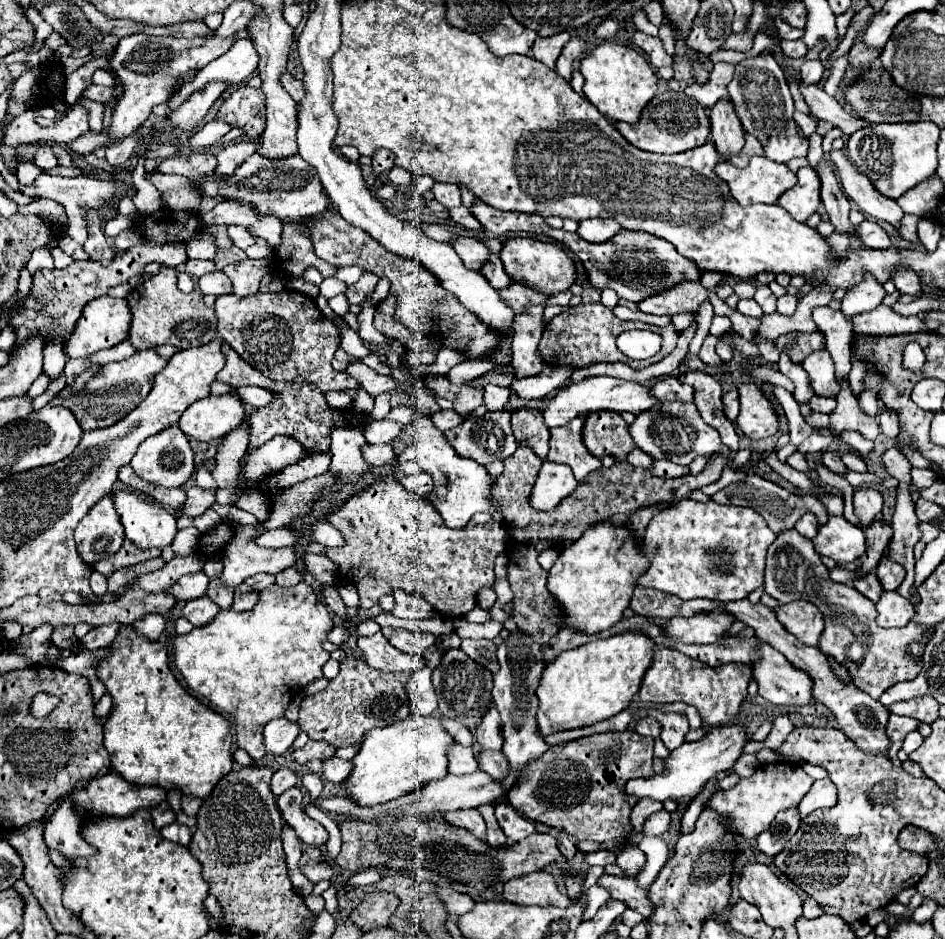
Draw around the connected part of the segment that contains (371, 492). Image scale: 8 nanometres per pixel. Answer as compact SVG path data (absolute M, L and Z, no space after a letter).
M392 476L376 482L362 494L350 498L342 508L334 510L328 516L328 522L344 534L346 546L328 548L326 556L338 566L338 574L342 578L356 582L354 586L358 588L362 608L372 608L378 604L380 596L392 594L392 588L402 588L408 594L424 592L426 600L442 616L464 616L476 606L478 592L494 584L494 560L506 550L506 530L502 524L496 524L490 514L474 515L468 526L462 530L446 528L440 514L428 500L418 500Z

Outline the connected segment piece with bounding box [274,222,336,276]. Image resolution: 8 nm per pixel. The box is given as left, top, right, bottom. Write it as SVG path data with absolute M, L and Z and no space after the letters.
M284 224L282 232L282 246L274 254L274 266L282 276L302 276L302 272L310 266L318 268L322 276L334 276L336 266L320 260L314 254L314 246L308 238L304 226L300 224Z

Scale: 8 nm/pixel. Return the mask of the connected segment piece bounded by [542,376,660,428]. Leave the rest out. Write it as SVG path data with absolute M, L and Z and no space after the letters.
M584 378L580 382L574 382L572 386L568 386L566 390L562 390L556 398L550 400L550 404L542 410L544 422L548 428L554 426L564 426L566 422L570 422L572 418L576 418L578 414L586 414L586 412L600 412L600 410L610 410L610 412L632 412L632 414L642 414L648 410L654 410L660 406L660 400L654 398L654 394L650 392L648 384L638 384L638 382L626 382L626 380L618 380L618 378Z

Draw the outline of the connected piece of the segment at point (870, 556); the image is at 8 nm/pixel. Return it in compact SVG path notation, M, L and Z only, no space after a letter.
M874 520L868 528L864 528L866 534L866 552L860 558L862 560L862 568L858 568L858 576L866 576L870 570L874 570L880 562L880 558L884 556L888 542L892 538L892 528L890 522L886 520Z

